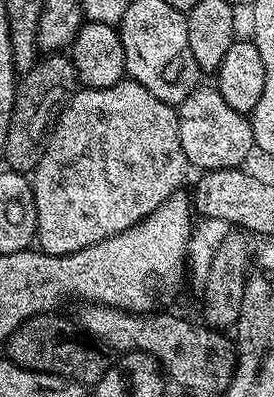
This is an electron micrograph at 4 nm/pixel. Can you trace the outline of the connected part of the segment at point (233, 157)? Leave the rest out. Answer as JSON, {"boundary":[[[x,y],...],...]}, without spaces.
{"boundary":[[[199,85],[182,102],[177,103],[178,135],[180,148],[184,148],[184,156],[191,167],[199,171],[233,170],[241,167],[255,149],[251,119],[247,115],[236,112],[236,108],[228,108],[224,96],[213,85]]]}

